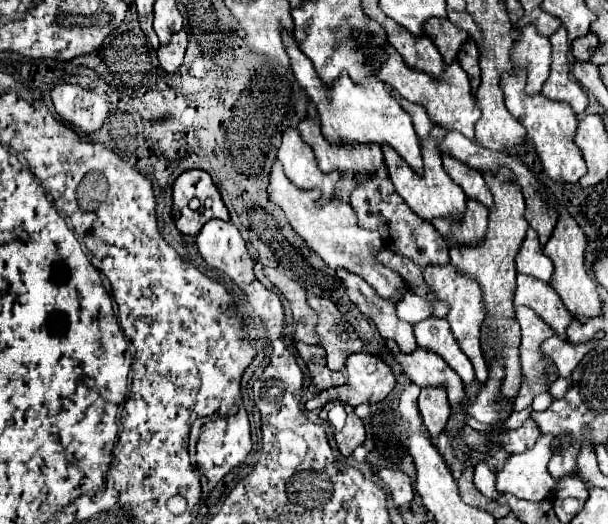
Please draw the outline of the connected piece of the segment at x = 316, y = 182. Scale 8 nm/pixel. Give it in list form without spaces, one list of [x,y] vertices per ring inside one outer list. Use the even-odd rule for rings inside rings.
[[[297,129],[283,133],[283,143],[279,147],[279,161],[285,169],[287,179],[299,189],[319,189],[319,205],[335,197],[335,187],[341,179],[341,173],[321,173],[315,161],[311,147],[301,139]]]

